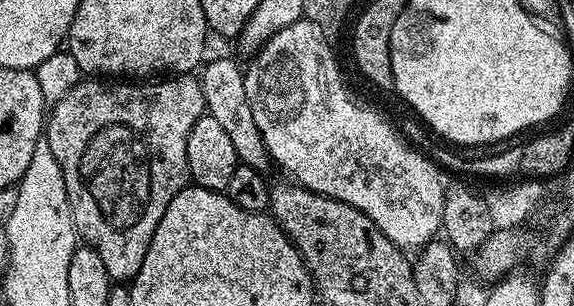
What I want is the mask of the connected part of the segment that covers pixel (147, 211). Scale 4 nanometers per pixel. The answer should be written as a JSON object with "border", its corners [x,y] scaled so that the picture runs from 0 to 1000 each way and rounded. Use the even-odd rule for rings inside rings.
{"border":[[[331,242],[310,252],[291,252],[286,271],[270,271],[277,265],[181,265],[172,252],[145,252],[138,268],[129,271],[87,353],[85,373],[78,389],[78,464],[99,513],[99,539],[110,556],[113,578],[113,631],[120,644],[124,673],[124,706],[131,725],[131,748],[136,778],[150,804],[159,807],[176,840],[190,905],[197,918],[226,918],[233,912],[235,895],[246,879],[246,853],[253,853],[253,827],[260,827],[260,788],[267,788],[267,761],[287,709],[287,683],[294,683],[294,657],[308,644],[308,631],[317,611],[328,608],[329,575],[326,565],[326,477],[329,474],[329,431],[334,428],[336,408],[357,373],[357,317],[347,275],[345,255]]]}

